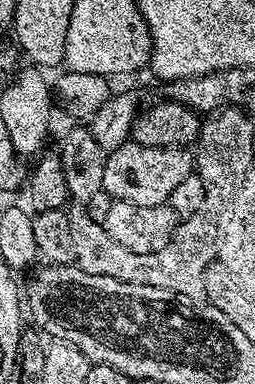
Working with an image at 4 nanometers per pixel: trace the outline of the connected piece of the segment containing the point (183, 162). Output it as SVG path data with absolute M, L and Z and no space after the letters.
M128 140L103 160L103 190L117 202L134 206L162 206L170 203L173 188L193 173L193 158L186 149L177 146L142 146Z

